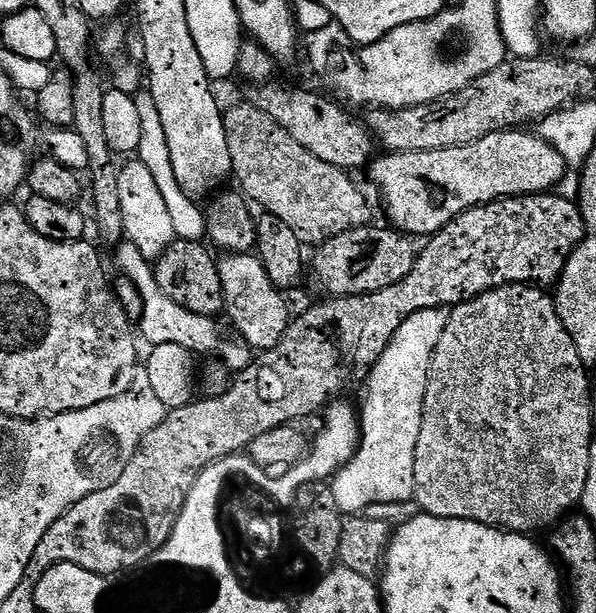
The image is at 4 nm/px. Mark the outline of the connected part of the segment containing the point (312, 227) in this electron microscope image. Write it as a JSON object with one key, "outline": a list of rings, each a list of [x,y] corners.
{"outline":[[[250,101],[227,108],[224,111],[224,124],[226,145],[230,145],[232,174],[235,182],[240,182],[239,190],[256,207],[260,206],[261,212],[282,217],[284,224],[294,229],[300,243],[319,245],[338,237],[338,233],[346,233],[352,227],[367,227],[373,222],[372,203],[364,196],[363,189],[356,187],[349,172],[334,165],[326,165],[326,161],[302,149],[302,145],[298,145],[298,141],[294,141],[294,137],[290,137],[290,133],[286,133],[286,129],[278,125],[278,121],[274,121],[274,117],[262,113],[262,109],[258,109]]]}

